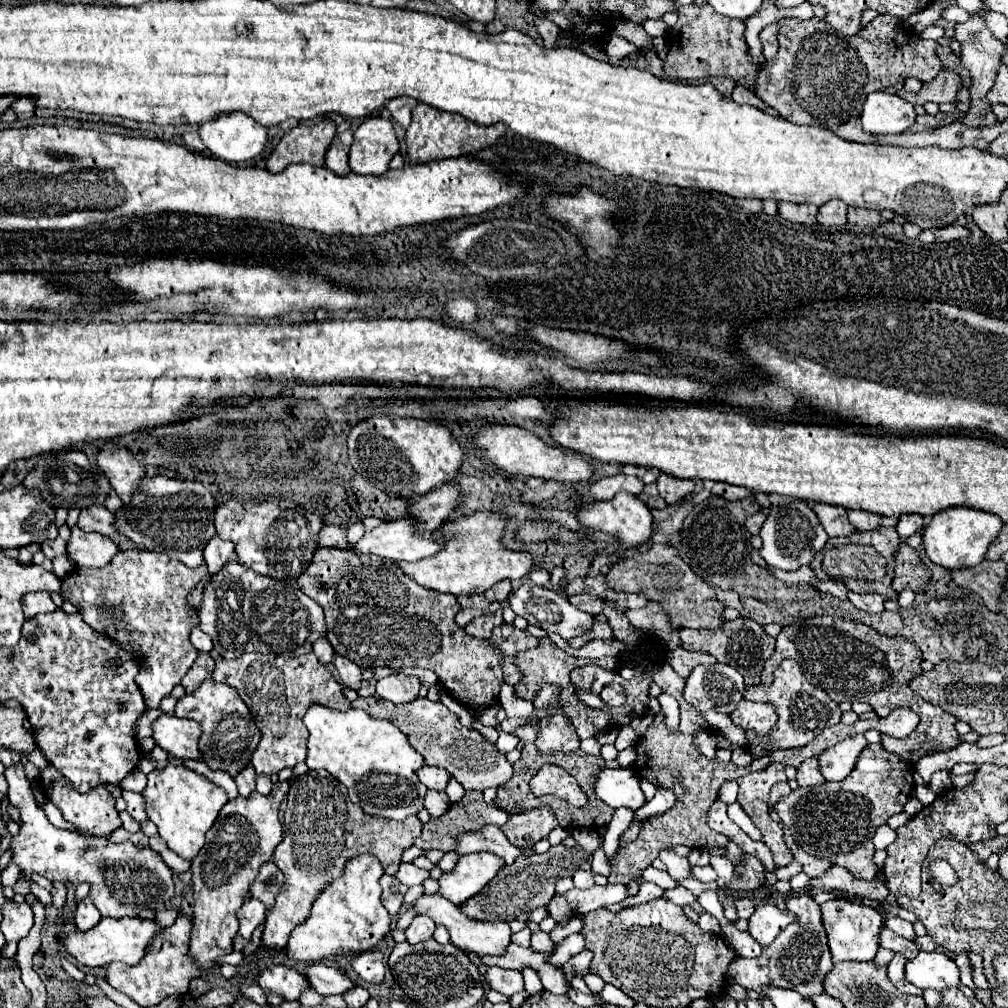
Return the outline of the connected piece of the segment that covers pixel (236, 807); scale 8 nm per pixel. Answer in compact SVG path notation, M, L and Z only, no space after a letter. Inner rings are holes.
M289 780L277 782L267 796L255 790L247 798L237 796L229 800L221 808L213 828L207 832L205 846L191 864L195 914L189 956L201 968L201 972L213 970L223 954L233 952L233 938L239 932L237 910L245 902L243 896L249 892L249 886L253 884L261 864L273 858L277 844L283 840L279 808L289 794L289 786Z

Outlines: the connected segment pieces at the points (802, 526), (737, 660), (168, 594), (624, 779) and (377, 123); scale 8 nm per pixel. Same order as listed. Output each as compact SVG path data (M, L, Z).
M773 498L771 502L773 502L771 514L767 516L767 520L761 528L761 540L763 540L761 556L769 566L775 566L781 570L797 570L801 566L801 556L813 554L807 550L821 550L825 546L825 542L829 540L829 536L821 528L817 514L805 502L801 502L801 500L783 502L783 498Z
M737 618L733 622L725 622L723 630L717 630L717 632L711 632L711 630L697 632L697 630L687 628L687 630L681 630L681 640L683 640L685 650L705 650L705 652L713 654L717 658L717 662L737 668L745 678L745 684L753 684L757 680L757 676L763 670L765 660L775 650L775 638L767 636L763 626L749 618Z
M125 550L115 554L109 566L101 570L75 568L67 578L63 578L63 598L79 608L83 620L93 630L111 636L121 648L129 648L129 652L137 654L137 658L141 660L141 670L135 680L141 688L148 709L159 708L161 700L171 694L171 690L181 682L181 678L197 658L197 648L189 642L189 630L197 624L197 618L187 608L187 594L203 576L207 576L207 566L191 570L179 560L165 556L163 552Z
M629 768L601 770L595 780L595 792L611 808L625 806L625 808L637 810L637 808L645 806L645 796L639 788L637 776Z
M367 118L355 132L349 166L355 174L383 174L397 154L399 142L393 124L385 118Z

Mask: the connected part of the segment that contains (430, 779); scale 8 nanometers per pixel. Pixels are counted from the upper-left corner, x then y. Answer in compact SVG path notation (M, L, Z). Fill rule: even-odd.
M431 766L419 768L419 770L417 770L417 776L419 776L419 780L421 780L427 788L439 790L439 792L443 792L443 790L447 788L449 780L451 780L451 776L449 776L443 768L431 768Z

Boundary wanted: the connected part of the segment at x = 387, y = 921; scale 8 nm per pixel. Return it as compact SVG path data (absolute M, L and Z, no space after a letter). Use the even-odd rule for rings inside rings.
M361 854L351 858L345 866L345 874L317 896L309 918L291 932L287 956L295 962L315 964L333 956L355 956L373 950L391 926L391 916L381 904L381 876L383 868L375 856Z

